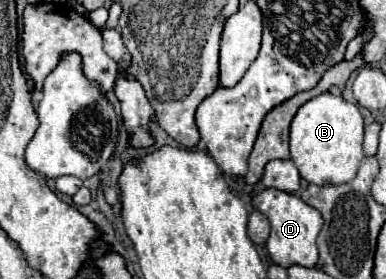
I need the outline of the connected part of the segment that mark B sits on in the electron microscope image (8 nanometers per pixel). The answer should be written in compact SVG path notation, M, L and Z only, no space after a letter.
M322 93L308 103L304 103L292 119L290 125L290 159L300 171L300 177L314 185L342 185L356 177L358 165L364 159L362 153L362 137L364 137L364 117L360 115L354 103L348 103L340 95Z

